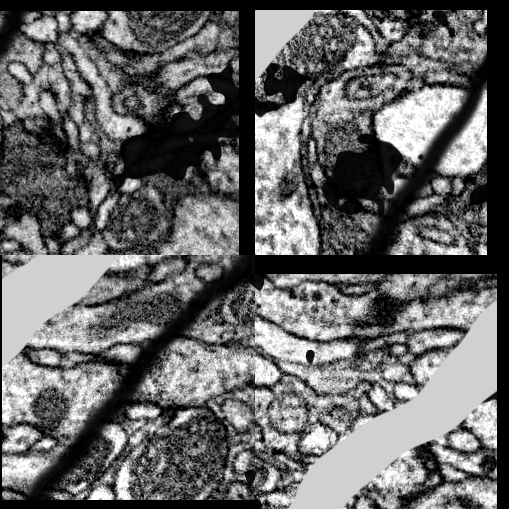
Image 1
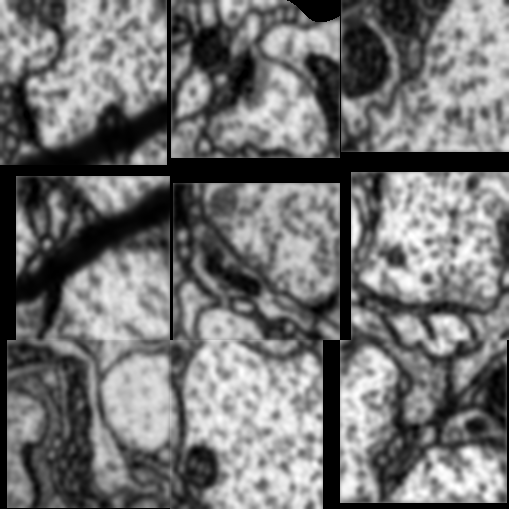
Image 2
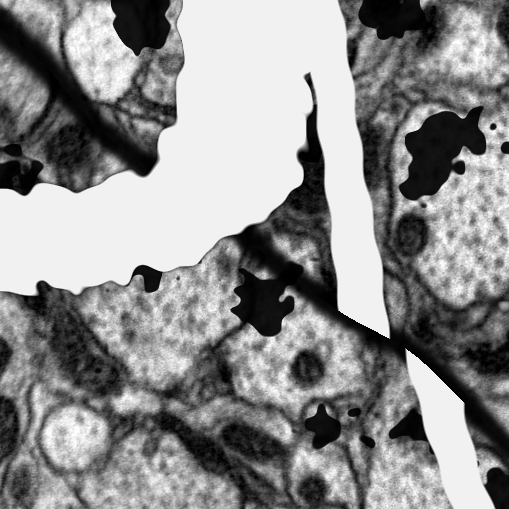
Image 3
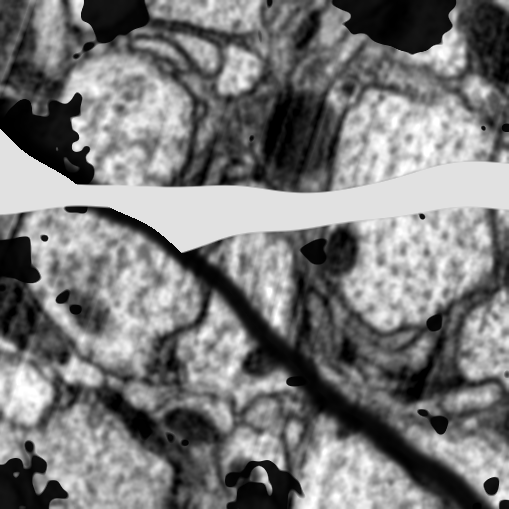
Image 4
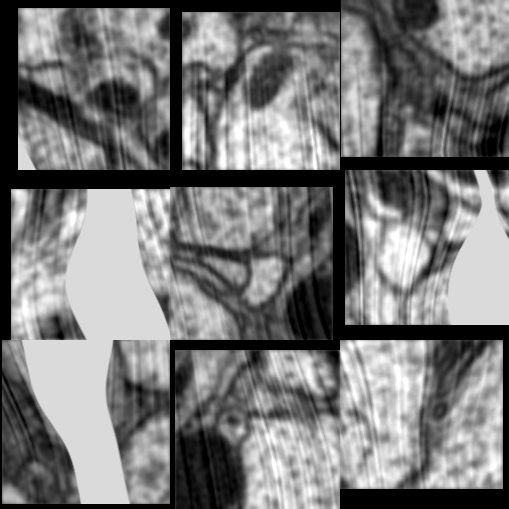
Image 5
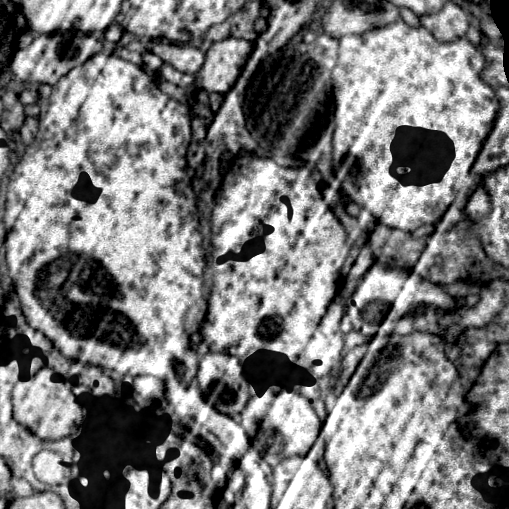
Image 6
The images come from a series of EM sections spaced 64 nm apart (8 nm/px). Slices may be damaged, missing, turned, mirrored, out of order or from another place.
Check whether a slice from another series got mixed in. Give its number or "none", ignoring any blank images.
1

